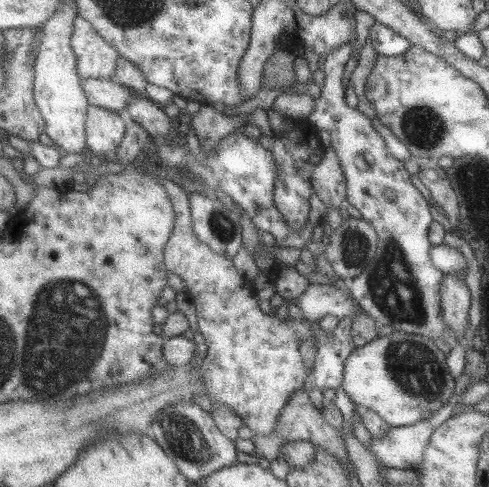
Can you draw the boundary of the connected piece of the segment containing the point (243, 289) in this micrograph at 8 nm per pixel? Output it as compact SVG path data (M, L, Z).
M161 178L161 180L163 180L163 187L167 189L171 202L173 202L173 210L177 214L173 234L170 241L167 242L165 250L166 265L171 273L178 275L185 282L186 286L183 292L189 296L189 300L195 306L199 330L208 347L207 355L202 362L207 396L213 402L220 402L239 414L239 417L244 419L245 425L249 426L256 436L269 436L275 432L277 421L282 416L283 410L290 404L291 396L297 390L306 388L309 367L305 363L301 348L302 343L306 341L310 341L315 348L318 348L315 332L311 331L307 319L293 320L290 318L283 321L267 310L256 294L253 282L235 270L230 258L217 254L211 246L195 234L191 193L183 190L173 180L167 180L167 178Z

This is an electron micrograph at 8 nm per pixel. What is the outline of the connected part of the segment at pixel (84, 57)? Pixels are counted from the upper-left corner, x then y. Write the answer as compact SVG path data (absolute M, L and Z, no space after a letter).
M78 15L75 18L75 34L73 34L73 51L77 55L79 75L84 80L89 78L116 79L119 51L107 42L103 35L95 29L93 23Z

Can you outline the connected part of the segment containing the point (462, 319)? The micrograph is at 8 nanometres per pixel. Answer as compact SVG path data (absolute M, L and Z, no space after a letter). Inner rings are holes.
M445 274L442 285L442 314L449 329L453 329L464 340L469 326L471 310L471 290L465 280L459 280L455 274Z

